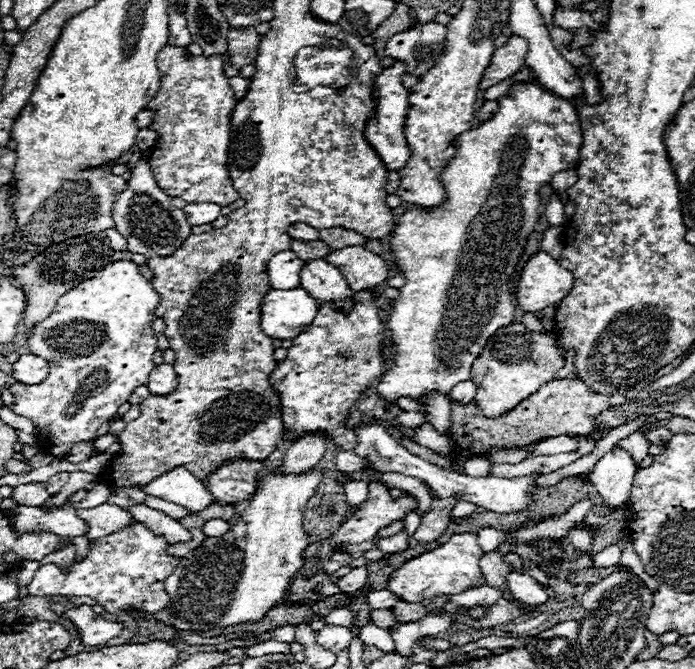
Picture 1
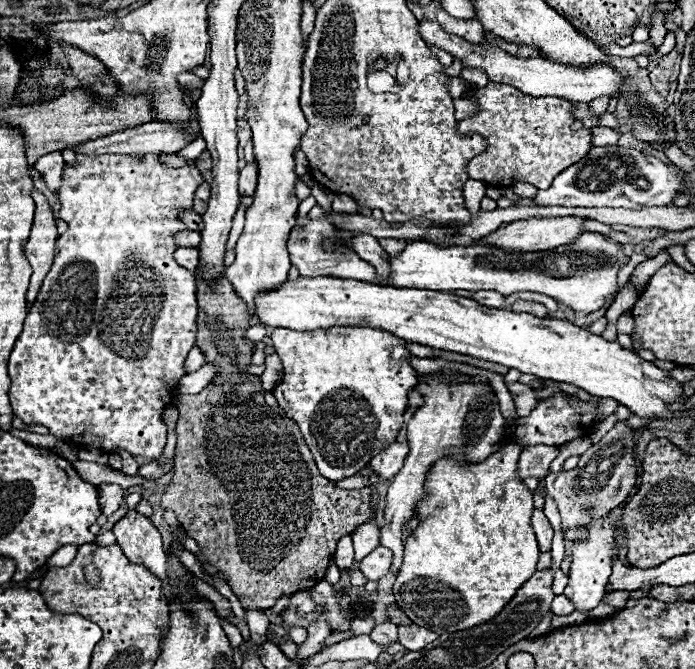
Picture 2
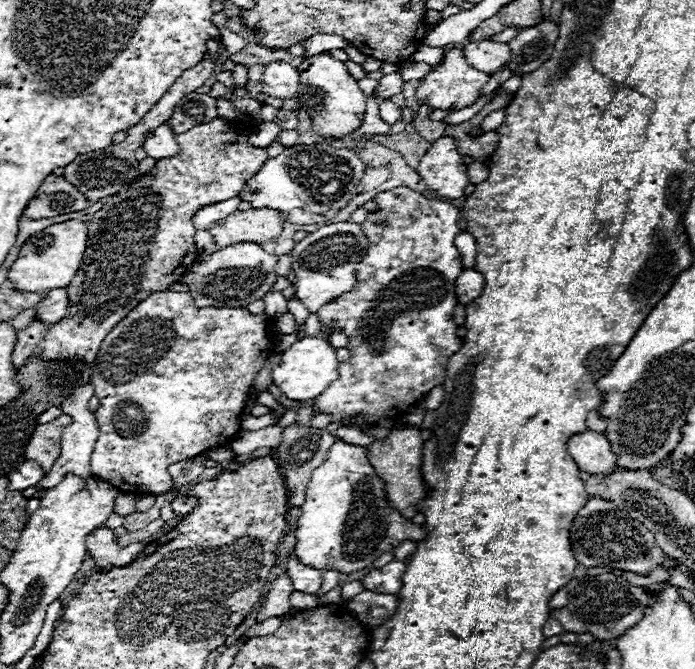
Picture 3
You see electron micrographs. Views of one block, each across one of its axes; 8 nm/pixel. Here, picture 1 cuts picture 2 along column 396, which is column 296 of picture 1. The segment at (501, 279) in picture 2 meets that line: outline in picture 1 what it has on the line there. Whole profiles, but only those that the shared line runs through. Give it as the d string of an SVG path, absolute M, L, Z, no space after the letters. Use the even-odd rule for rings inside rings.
M292 250L274 254L266 266L266 272L270 276L270 286L276 290L298 288L302 268L304 268L304 260L300 260Z

